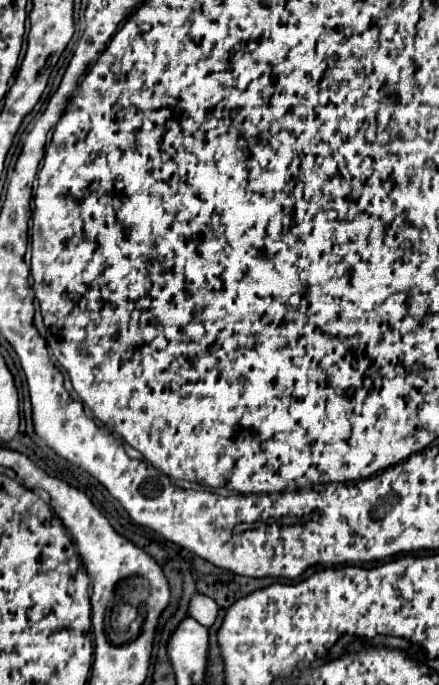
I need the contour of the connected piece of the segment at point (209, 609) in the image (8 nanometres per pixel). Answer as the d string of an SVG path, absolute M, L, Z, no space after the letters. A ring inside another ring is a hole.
M194 595L190 601L190 615L204 627L212 627L216 617L218 617L218 605L214 603L214 599L206 597L206 595ZM196 605L202 605L200 611L196 609Z

